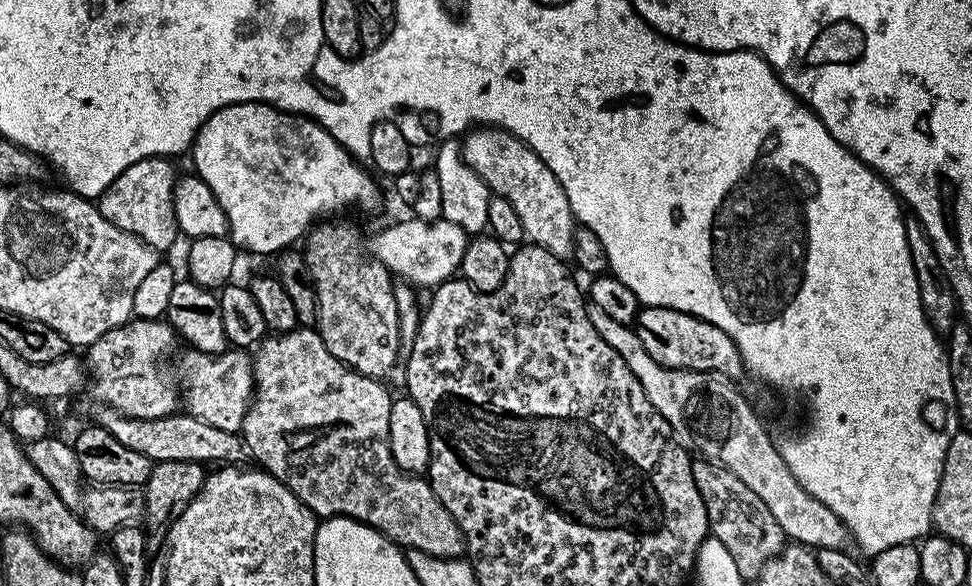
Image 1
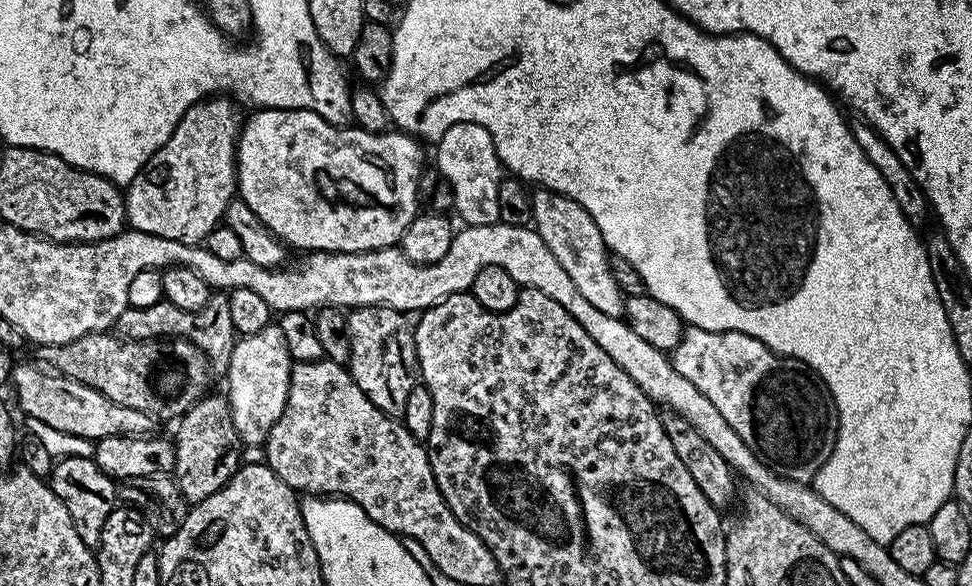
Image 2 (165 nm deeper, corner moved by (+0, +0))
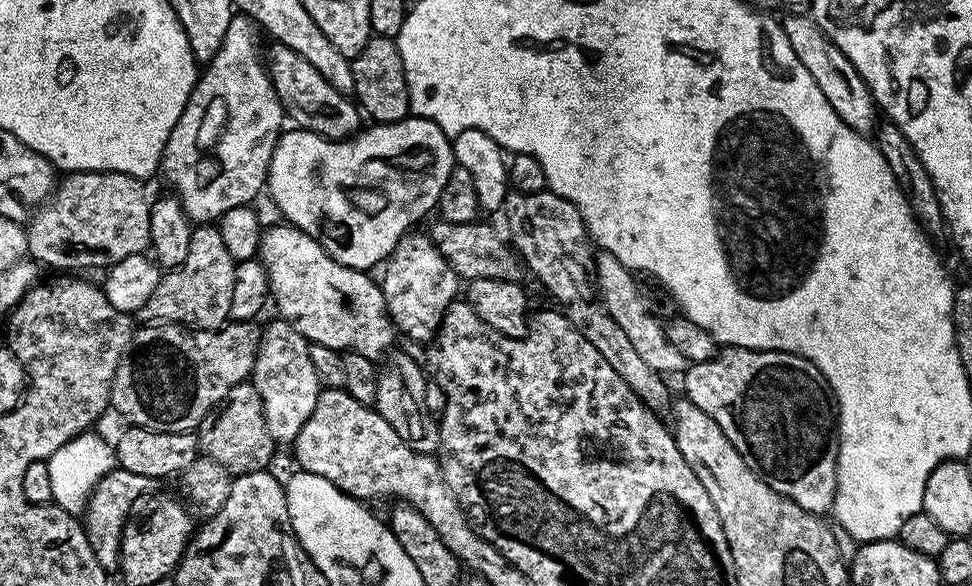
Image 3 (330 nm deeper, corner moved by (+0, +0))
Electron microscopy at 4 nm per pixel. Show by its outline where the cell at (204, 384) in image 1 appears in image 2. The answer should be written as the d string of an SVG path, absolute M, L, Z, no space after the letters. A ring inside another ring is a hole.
M278 326L263 328L258 330L258 334L250 334L235 341L226 375L226 395L228 413L238 430L241 445L263 446L268 443L270 430L274 422L282 418L282 410L286 406L293 363Z

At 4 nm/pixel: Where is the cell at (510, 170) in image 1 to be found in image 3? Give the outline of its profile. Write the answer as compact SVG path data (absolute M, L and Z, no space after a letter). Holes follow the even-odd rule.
M603 250L595 253L594 279L600 289L600 296L613 318L626 330L626 334L630 337L630 342L634 342L634 346L638 349L638 355L649 366L654 366L654 370L658 370L662 374L676 371L679 373L686 364L684 355L668 340L668 334L661 317L649 308L641 285L635 278L637 279L633 269L622 266L622 262L618 262L618 258L614 258L614 254Z

